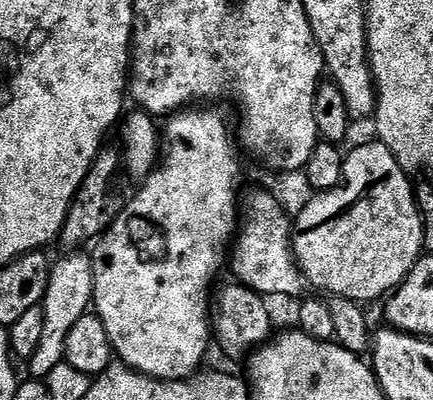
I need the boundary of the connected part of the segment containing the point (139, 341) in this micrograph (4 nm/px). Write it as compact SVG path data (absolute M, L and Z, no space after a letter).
M181 110L175 115L171 117L167 121L168 129L165 127L162 132L163 139L166 143L162 148L162 159L157 163L156 167L152 169L152 172L149 176L143 177L140 189L136 192L136 197L131 201L130 199L125 203L124 208L116 215L116 220L113 224L108 227L107 232L104 233L103 236L99 237L95 241L94 247L96 249L90 252L92 257L92 273L94 274L94 290L92 291L92 299L94 301L94 312L95 315L99 316L100 321L102 322L102 326L106 326L106 334L110 338L110 342L112 343L112 350L115 356L115 359L119 361L119 363L125 364L127 368L134 369L135 372L140 372L144 376L152 376L156 380L187 380L190 376L195 376L197 372L201 371L202 365L200 364L204 360L204 355L208 352L208 344L210 348L210 289L217 283L216 275L220 272L220 267L225 267L226 257L229 255L230 248L229 245L233 243L234 237L238 232L238 200L236 204L236 191L240 188L240 156L241 153L238 151L237 141L234 139L234 132L228 129L228 124L223 120L222 117L219 116L216 112L188 112L192 110Z

